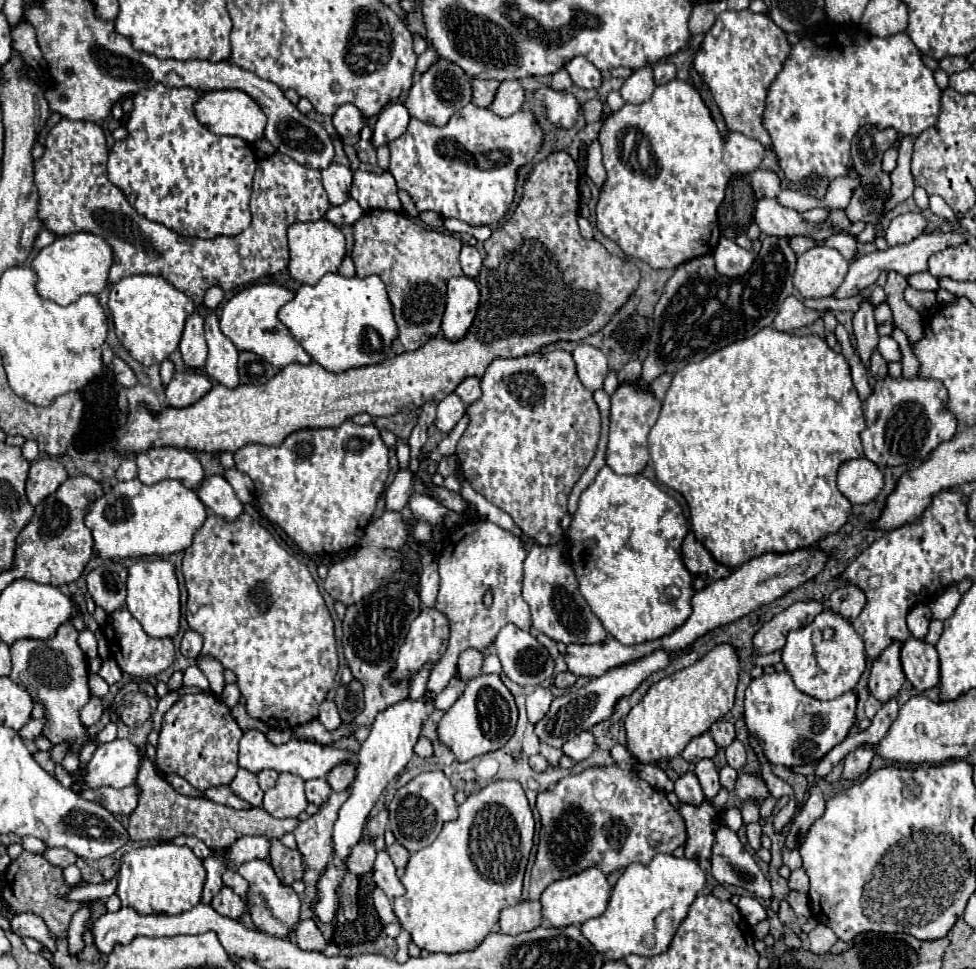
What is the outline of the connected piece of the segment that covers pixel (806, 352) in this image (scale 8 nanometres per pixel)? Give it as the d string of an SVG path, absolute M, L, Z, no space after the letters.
M765 327L749 339L735 341L735 343L719 349L717 353L711 353L709 357L705 357L699 363L685 365L681 371L677 371L673 375L671 387L667 389L663 405L661 405L659 419L649 433L649 451L651 451L651 459L655 463L657 479L663 485L673 487L687 499L687 505L691 511L691 529L693 529L695 537L707 547L707 551L719 563L723 563L727 567L737 567L737 565L741 565L753 557L759 557L767 551L789 553L789 551L797 551L797 549L815 545L825 535L837 533L845 525L845 521L851 513L851 503L837 489L837 469L847 459L863 457L863 445L861 445L861 437L859 437L863 429L865 429L865 419L863 419L861 399L857 397L857 391L853 387L849 363L845 361L845 357L841 353L835 353L833 349L829 349L825 339L821 339L821 337L815 337L815 335L799 337L799 335L781 333L771 327Z

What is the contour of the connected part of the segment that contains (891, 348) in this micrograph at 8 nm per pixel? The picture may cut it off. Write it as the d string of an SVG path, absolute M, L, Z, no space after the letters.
M881 337L881 339L879 339L879 345L877 345L877 351L883 355L883 359L885 359L887 363L891 363L891 361L901 361L901 359L903 359L898 343L895 343L891 337Z

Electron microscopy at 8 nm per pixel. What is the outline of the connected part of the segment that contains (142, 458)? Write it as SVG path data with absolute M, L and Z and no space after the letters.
M157 447L135 457L139 467L139 479L145 485L153 485L163 479L177 479L187 489L197 489L203 479L203 467L199 459L183 449L177 447Z

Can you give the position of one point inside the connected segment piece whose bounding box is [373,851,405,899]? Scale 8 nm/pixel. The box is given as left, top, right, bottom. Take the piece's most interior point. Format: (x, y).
(384, 874)

